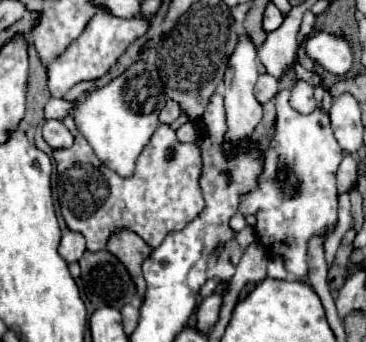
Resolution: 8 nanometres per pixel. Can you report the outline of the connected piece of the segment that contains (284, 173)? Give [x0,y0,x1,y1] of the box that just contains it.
[240,91,342,275]

